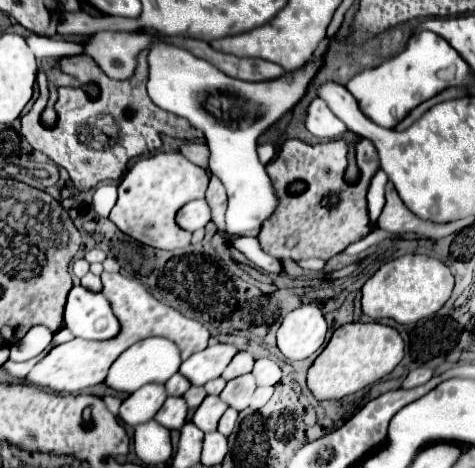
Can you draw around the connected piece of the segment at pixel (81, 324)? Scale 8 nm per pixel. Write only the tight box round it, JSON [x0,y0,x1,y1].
[64,286,120,340]

